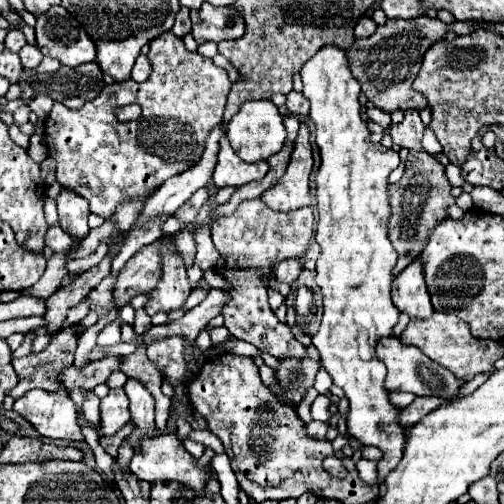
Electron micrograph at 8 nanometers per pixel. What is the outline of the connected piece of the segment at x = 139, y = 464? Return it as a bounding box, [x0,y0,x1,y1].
[130,434,214,494]

